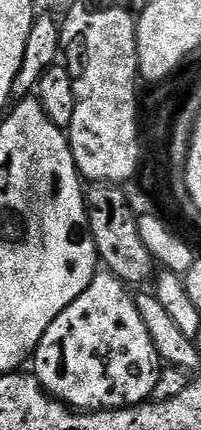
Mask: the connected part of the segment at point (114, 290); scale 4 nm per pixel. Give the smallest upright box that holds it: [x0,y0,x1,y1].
[32,274,164,410]

